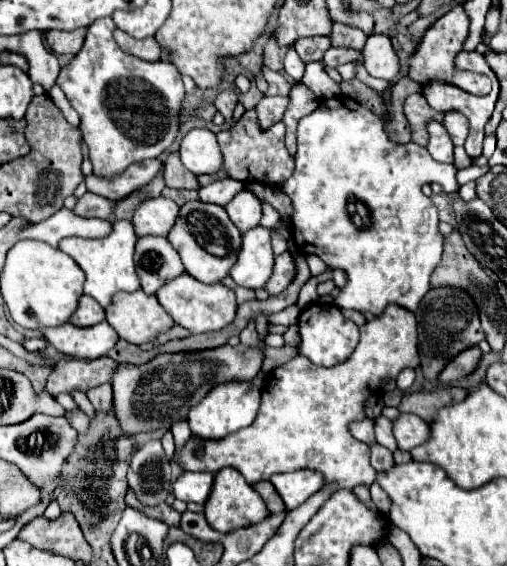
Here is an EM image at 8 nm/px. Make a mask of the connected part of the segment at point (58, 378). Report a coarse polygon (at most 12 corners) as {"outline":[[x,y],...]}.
{"outline":[[63,358],[47,378],[51,396],[111,382],[119,362]]}

